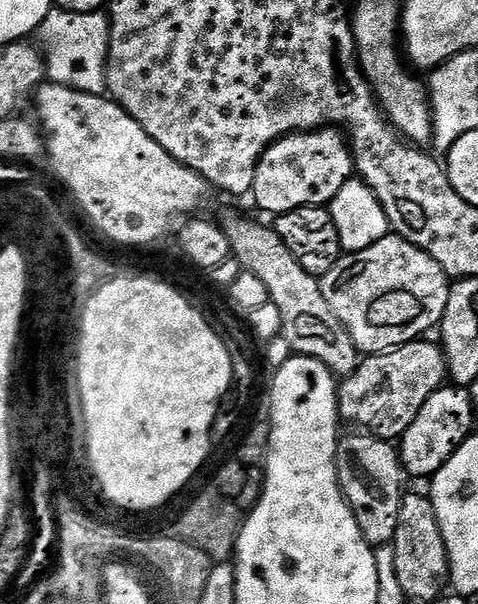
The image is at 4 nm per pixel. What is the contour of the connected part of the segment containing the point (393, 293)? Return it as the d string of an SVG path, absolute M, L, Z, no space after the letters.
M388 236L377 240L369 248L356 254L344 253L343 257L333 264L333 268L321 279L323 295L329 300L329 308L341 320L349 332L353 344L360 355L383 354L386 350L395 350L407 342L422 339L426 330L431 330L443 321L443 313L449 304L449 292L452 283L447 273L421 248L406 242L404 238Z

